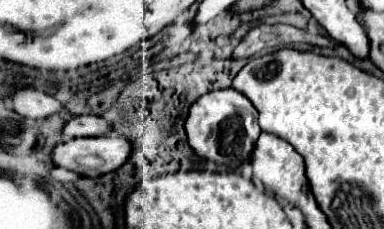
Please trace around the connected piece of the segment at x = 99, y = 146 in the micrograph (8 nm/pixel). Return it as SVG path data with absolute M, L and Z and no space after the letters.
M123 136L75 138L55 146L53 162L81 176L103 176L121 168L133 154L133 142Z

